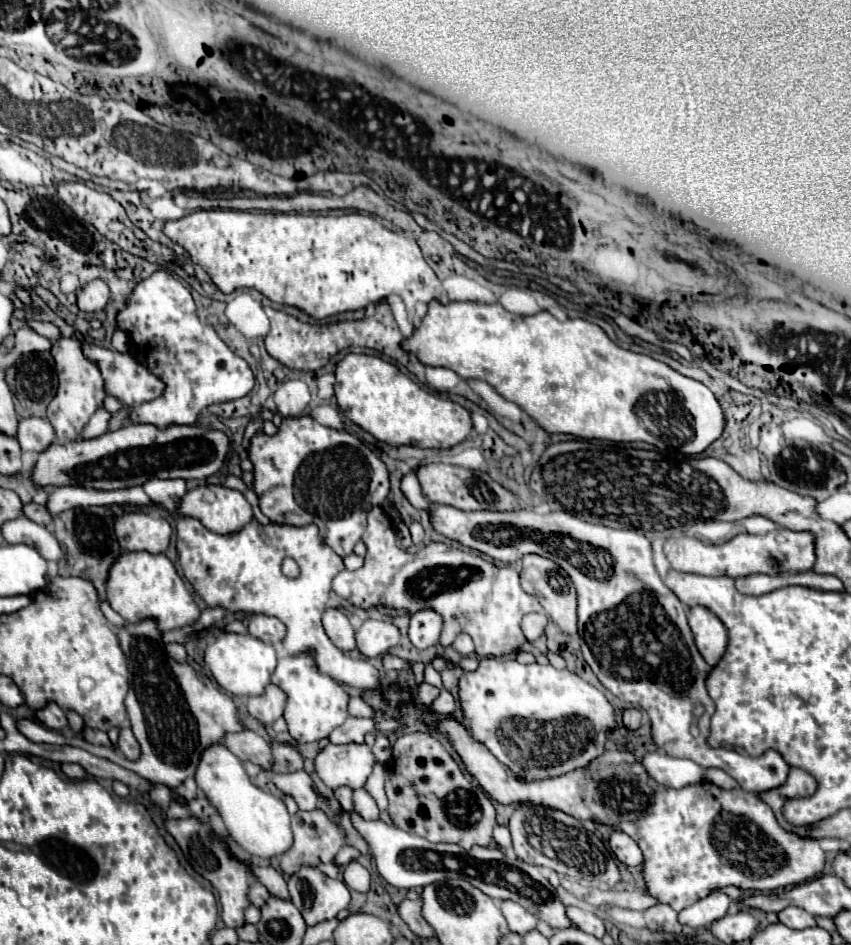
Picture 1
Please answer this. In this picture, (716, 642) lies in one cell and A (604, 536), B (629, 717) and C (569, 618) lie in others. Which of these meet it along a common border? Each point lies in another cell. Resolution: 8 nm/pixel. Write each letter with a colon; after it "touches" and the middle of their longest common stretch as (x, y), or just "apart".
A: touches (694, 641)
B: apart
C: apart

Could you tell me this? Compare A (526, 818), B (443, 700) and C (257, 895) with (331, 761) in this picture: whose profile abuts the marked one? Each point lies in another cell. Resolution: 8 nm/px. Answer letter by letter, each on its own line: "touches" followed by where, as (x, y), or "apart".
A: apart
B: apart
C: apart

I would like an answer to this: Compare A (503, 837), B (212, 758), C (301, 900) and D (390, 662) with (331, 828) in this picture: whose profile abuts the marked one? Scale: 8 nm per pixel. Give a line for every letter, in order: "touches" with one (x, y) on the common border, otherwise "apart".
A: apart
B: touches (292, 837)
C: touches (301, 867)
D: apart

